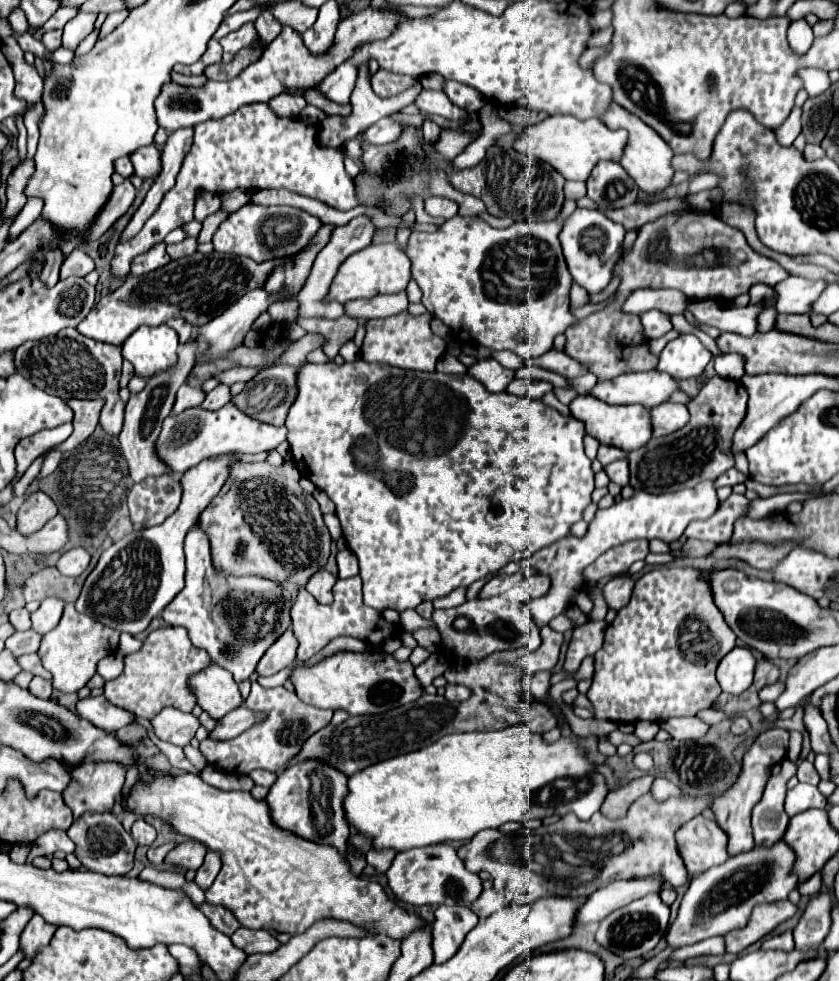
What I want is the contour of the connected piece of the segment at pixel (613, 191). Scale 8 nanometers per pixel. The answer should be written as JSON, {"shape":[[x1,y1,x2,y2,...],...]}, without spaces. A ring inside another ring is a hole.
{"shape":[[600,160,586,180,588,198,598,204,600,210,624,208,636,202,636,182,614,160]]}

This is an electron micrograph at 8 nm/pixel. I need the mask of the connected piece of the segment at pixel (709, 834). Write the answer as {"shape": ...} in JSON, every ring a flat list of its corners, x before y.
{"shape":[[694,816,676,832,680,856,692,876,724,864,724,860,728,860,726,842,728,838,724,830,714,820,704,816]]}

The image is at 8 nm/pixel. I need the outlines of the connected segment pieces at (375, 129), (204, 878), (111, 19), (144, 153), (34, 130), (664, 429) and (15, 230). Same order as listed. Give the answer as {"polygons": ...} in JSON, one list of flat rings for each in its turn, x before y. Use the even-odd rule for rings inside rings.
{"polygons":[[[382,118,374,126,370,126,362,136,364,136,364,142,370,142,370,144,388,144,388,142,396,142,402,136,404,128,406,128,404,122]],[[208,850,204,864,202,864,202,866,198,868,198,872,196,872,196,884,198,884,202,890,210,888,212,882,214,882,214,878,218,876,218,872,220,872,220,854]],[[120,10,120,12,112,12,108,18,106,18,106,22,102,24,102,30,100,30,100,36,104,38,106,34,110,34,118,24,122,24,124,20,128,18,128,10]],[[146,146,136,150,132,156,132,164,134,170,140,178,156,178,162,170,162,162,160,162,160,152,156,150,156,146]],[[38,102,34,108,30,108,30,110,24,114,24,124,26,124,26,130,28,130,28,154,26,154,26,160,32,160,32,156,36,154,36,144,38,144,38,120,40,120,42,114,44,114,42,102]],[[664,402,660,406,650,408,650,420,652,420,652,436,660,438,666,434,672,434,680,430,688,422,690,414,684,404]],[[28,198,26,206,22,208,22,212,18,214,16,222,10,228,10,238,16,238,22,230,26,230,32,222,36,222,40,212,42,212,42,200,40,198]]]}

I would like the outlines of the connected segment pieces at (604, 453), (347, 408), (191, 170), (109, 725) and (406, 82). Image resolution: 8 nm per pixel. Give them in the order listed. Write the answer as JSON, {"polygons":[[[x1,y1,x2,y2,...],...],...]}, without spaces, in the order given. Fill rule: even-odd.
{"polygons":[[[600,446,598,448,598,460,600,460,600,464,602,466,606,466,606,464,610,464,610,462,614,462,614,460,620,460,620,458,626,458,628,456,628,452,624,452,624,450,620,450,620,448,614,448,614,446]],[[356,360,356,362,344,362,342,366,336,366,334,362,330,364,304,364,300,368,300,374,298,374,298,398,296,402,292,404,290,412,288,412,288,420,286,420,286,428,288,428,288,442,290,442,290,450,292,450,292,456,294,456,294,462,300,470,300,474,304,474,310,482,316,484,316,488,324,490,330,500,336,504,336,514,340,518,340,524,342,524,342,534,344,534,344,540,348,544,348,548,356,554,358,562,360,562,360,578,364,582,364,602,368,606,372,606,374,610,396,610,396,612,404,612,408,608,416,608,420,602,424,600,436,600,436,598,442,598,442,596,448,596,452,590,456,588,468,588,472,582,484,578,486,574,490,572,496,572,500,568,504,568,508,562,518,562,522,558,530,558,534,552,538,552,540,548,564,538,570,534,570,526,578,520,582,520,582,510,592,502,590,496,592,496,592,490,594,490,594,472,590,468,590,460,586,458,584,454,584,424,580,420,576,420,574,416,562,416,560,412,556,412,554,408,548,408,544,406,540,400,526,400,526,398,520,398,520,396,512,396,508,392,498,392,498,394,492,394,488,392,478,380,474,380,470,374,440,374,440,372,414,372,414,370,402,370,402,368,392,368,392,366,386,366,386,364,370,364,370,362,364,362,364,360]],[[246,104,244,108,238,108,236,112,220,118,220,120,212,120,212,122,204,122,198,124,194,128,194,144,192,150,188,152,182,162,182,168,176,176,176,184,172,190,168,190,168,194,164,194,160,206,156,208,156,212,146,220,144,228,126,242,120,242,116,246,116,256,112,260,112,272,118,278,124,278,130,274,130,260,134,256,138,256,140,252,146,252,148,248,152,248,154,244,162,242,164,236,188,222,194,220,194,200,196,194,206,190,212,194,226,194,232,192,236,188,240,190,264,190,264,188,284,188,314,200,320,200,336,210,352,210,356,206,360,206,360,200,356,196,356,184,354,178,350,178,344,170,344,152,340,148,324,148,318,144,318,126,308,124,300,118,280,118,276,116,268,104]],[[88,696,78,702,78,716,92,722,96,728,102,728,106,732,116,732,128,724,134,724,134,712,128,712,124,708,116,708,110,704,104,696]],[[378,70,372,76,372,88,378,96,388,98,388,96,396,96,400,92,404,92,410,84,414,84,412,76,400,76,400,74,392,74,392,72,384,72]]]}

